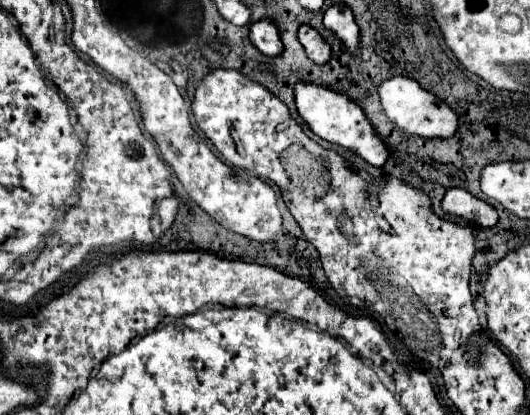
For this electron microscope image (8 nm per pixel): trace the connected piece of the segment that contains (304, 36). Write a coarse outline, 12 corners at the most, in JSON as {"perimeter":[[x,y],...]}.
{"perimeter":[[311,26],[297,32],[307,58],[325,64],[331,48]]}

